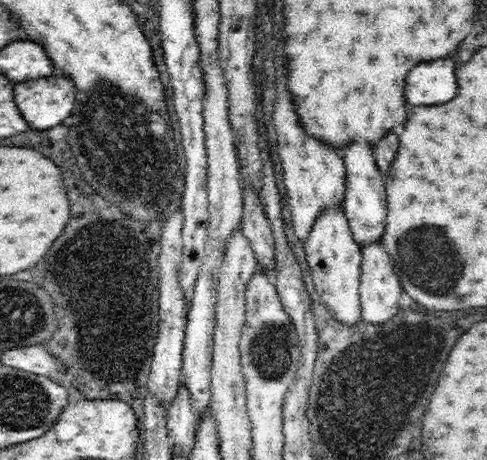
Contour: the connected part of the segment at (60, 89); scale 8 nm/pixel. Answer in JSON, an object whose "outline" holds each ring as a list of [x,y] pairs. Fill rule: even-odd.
{"outline":[[[66,76],[43,77],[16,84],[14,98],[32,128],[50,130],[72,114],[76,88]]]}

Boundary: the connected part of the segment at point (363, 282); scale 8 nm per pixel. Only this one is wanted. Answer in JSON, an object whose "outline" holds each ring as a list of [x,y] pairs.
{"outline":[[[380,241],[361,248],[361,273],[359,282],[361,318],[370,324],[384,324],[392,320],[399,311],[398,302],[403,294],[403,286],[395,271],[388,251]]]}

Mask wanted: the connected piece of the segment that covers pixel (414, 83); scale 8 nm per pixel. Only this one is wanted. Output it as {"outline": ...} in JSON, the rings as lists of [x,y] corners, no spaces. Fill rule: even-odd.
{"outline":[[[438,58],[432,62],[432,66],[414,68],[406,84],[406,94],[410,90],[406,102],[412,106],[422,106],[422,104],[442,104],[452,100],[458,92],[454,72],[456,66],[450,58]]]}

